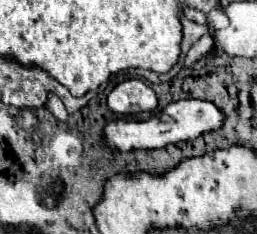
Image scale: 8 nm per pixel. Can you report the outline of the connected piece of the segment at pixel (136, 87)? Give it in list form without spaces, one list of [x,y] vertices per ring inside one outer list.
[[[126,79],[118,83],[108,95],[108,107],[118,115],[154,111],[156,105],[156,93],[140,79]]]

